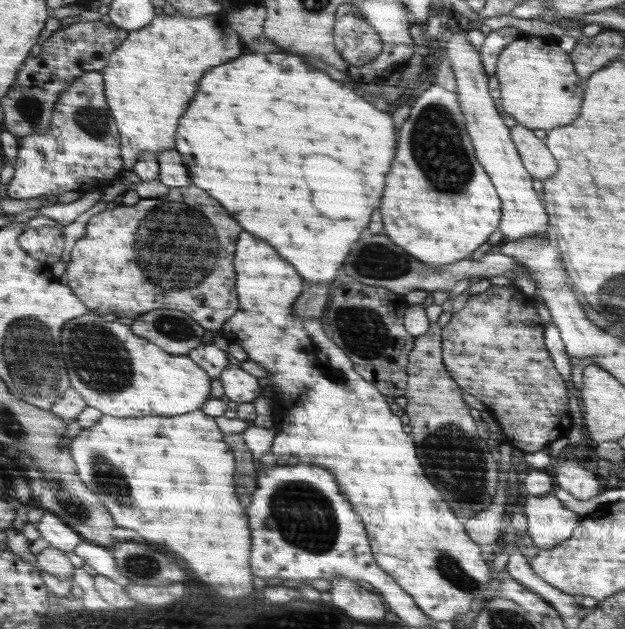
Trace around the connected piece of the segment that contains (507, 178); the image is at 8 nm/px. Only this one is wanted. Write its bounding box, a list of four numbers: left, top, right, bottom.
[441,27,549,242]

